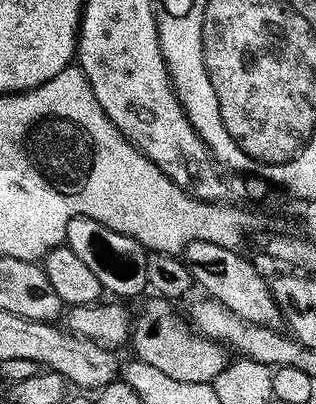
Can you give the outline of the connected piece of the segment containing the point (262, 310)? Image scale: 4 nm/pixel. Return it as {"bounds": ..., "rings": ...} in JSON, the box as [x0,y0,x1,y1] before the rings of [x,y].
{"bounds":[182,241,282,328],"rings":[[[208,241],[189,243],[182,252],[186,266],[192,271],[205,296],[217,299],[230,313],[242,317],[242,321],[262,327],[279,328],[282,316],[272,296],[272,289],[262,272],[239,250],[214,245]]]}

